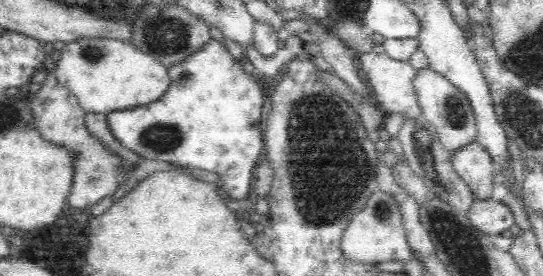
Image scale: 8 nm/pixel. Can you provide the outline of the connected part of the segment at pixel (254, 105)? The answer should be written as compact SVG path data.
M210 39L201 50L198 50L195 54L190 57L183 59L180 63L175 66L168 68L168 75L170 78L170 85L168 86L168 91L162 95L160 99L155 102L147 103L143 106L138 106L135 108L130 108L122 111L113 111L107 116L107 124L110 128L111 134L116 138L116 141L125 147L134 151L137 155L142 158L158 160L168 162L177 167L185 167L190 170L202 170L216 173L220 176L222 180L222 185L219 185L220 191L223 192L225 198L230 202L231 205L242 207L245 205L246 201L249 199L250 194L250 183L252 183L252 176L255 175L255 170L259 164L258 157L264 153L264 142L263 142L263 128L264 123L262 123L260 118L260 113L262 111L263 103L266 99L266 94L261 87L262 84L254 77L254 74L248 69L248 65L245 62L240 62L236 60L229 52L224 48L224 44L218 40Z

